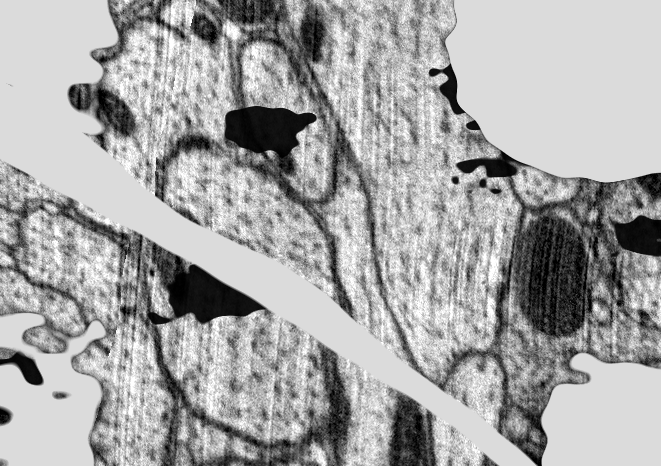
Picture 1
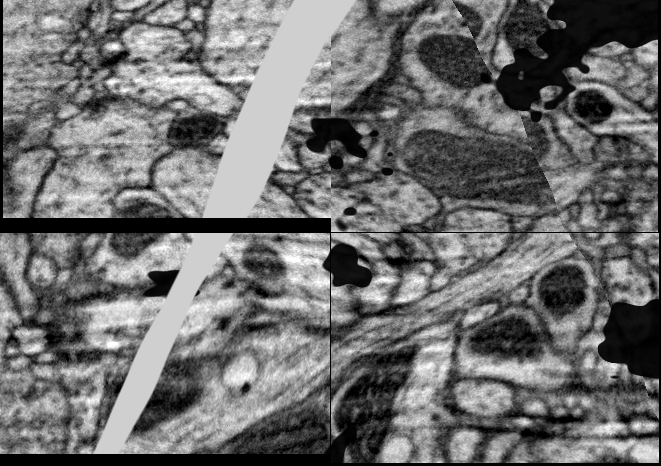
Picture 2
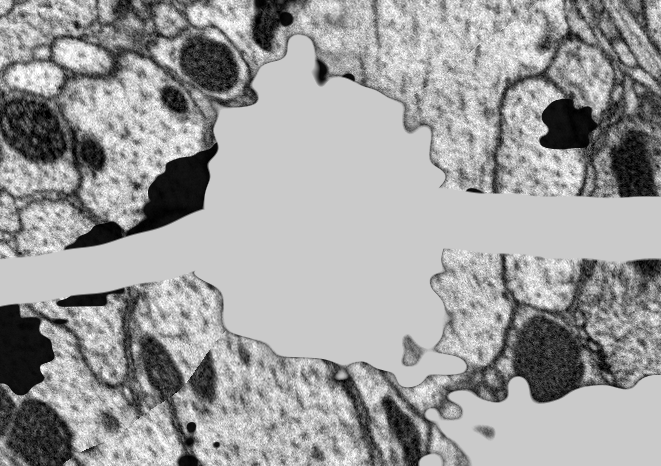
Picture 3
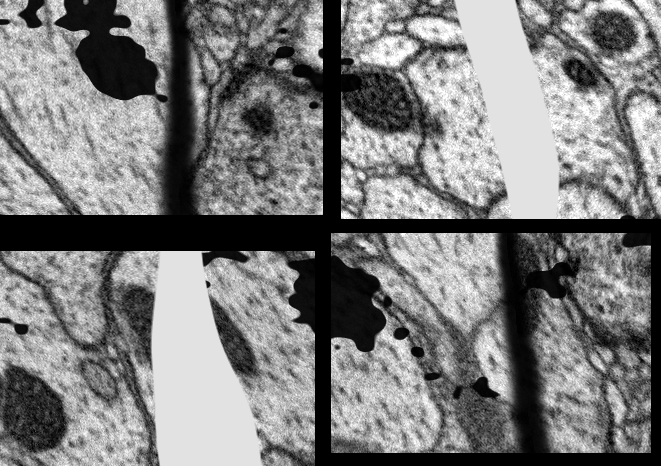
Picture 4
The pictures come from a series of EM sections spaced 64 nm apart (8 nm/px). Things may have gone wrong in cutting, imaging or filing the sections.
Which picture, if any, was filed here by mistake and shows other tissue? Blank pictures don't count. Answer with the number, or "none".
2

